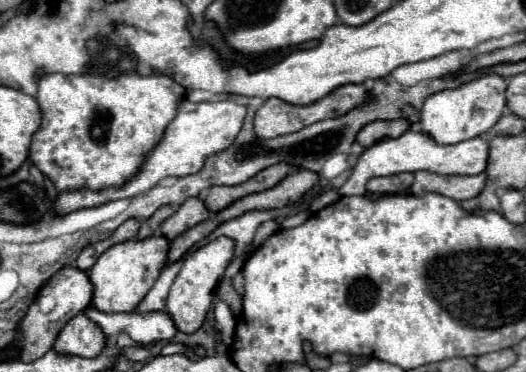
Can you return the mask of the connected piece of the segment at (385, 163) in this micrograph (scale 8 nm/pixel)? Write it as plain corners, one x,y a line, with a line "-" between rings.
408,130
400,138
394,140
382,140
362,152
358,158
352,176
346,180
346,184
338,190
340,196
364,196
366,194
366,182
376,176
392,176
400,172
418,172
418,170
428,170
434,174
460,174
460,176
474,176
486,170
486,160
488,160
488,142
478,136
472,140
464,140
452,146
438,146
434,140
422,132
412,132

